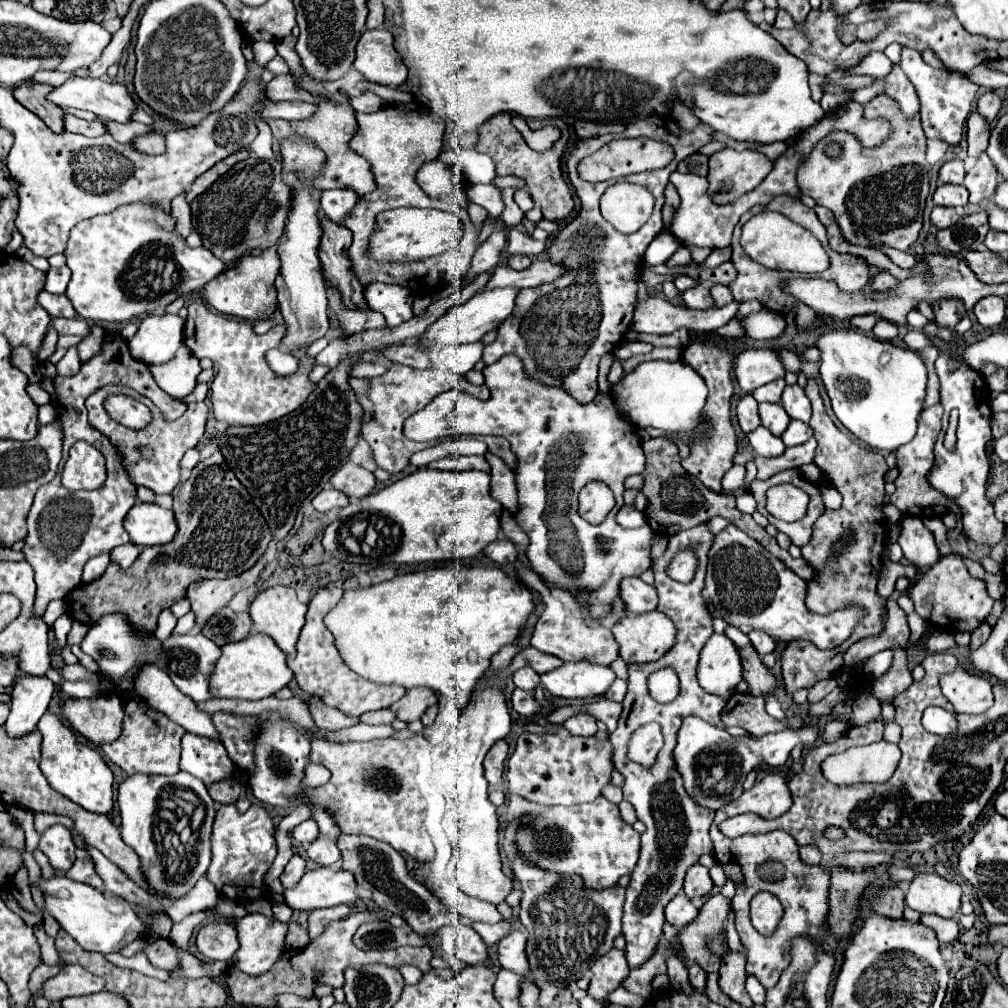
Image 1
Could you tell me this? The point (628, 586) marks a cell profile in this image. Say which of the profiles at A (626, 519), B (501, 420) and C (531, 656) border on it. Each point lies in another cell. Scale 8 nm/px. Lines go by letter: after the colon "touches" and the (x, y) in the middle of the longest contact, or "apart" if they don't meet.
A: apart
B: touches (621, 581)
C: apart

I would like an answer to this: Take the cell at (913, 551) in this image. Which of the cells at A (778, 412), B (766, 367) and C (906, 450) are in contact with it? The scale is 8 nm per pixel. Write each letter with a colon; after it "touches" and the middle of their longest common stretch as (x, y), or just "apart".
A: apart
B: apart
C: touches (912, 515)

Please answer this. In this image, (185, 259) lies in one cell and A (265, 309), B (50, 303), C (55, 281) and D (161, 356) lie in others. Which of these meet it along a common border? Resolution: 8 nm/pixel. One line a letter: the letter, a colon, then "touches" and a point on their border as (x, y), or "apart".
A: touches (210, 280)
B: touches (71, 304)
C: touches (69, 279)
D: touches (151, 313)

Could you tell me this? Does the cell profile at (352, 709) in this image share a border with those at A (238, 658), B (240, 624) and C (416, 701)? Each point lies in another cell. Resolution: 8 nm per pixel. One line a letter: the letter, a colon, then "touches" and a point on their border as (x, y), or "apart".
A: touches (289, 667)
B: apart
C: touches (399, 699)

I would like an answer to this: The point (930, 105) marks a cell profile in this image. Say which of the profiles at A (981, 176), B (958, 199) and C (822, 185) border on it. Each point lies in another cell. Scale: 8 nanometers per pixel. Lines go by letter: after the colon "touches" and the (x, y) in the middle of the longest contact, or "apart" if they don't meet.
A: apart
B: apart
C: touches (922, 126)

